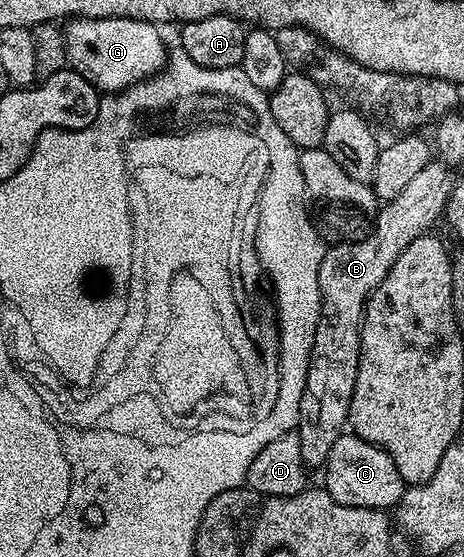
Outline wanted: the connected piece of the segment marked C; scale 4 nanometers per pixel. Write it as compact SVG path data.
M352 431L342 432L341 437L335 439L335 447L331 447L323 472L323 488L329 492L331 499L351 507L392 510L401 504L401 496L407 488L387 451L367 443Z

